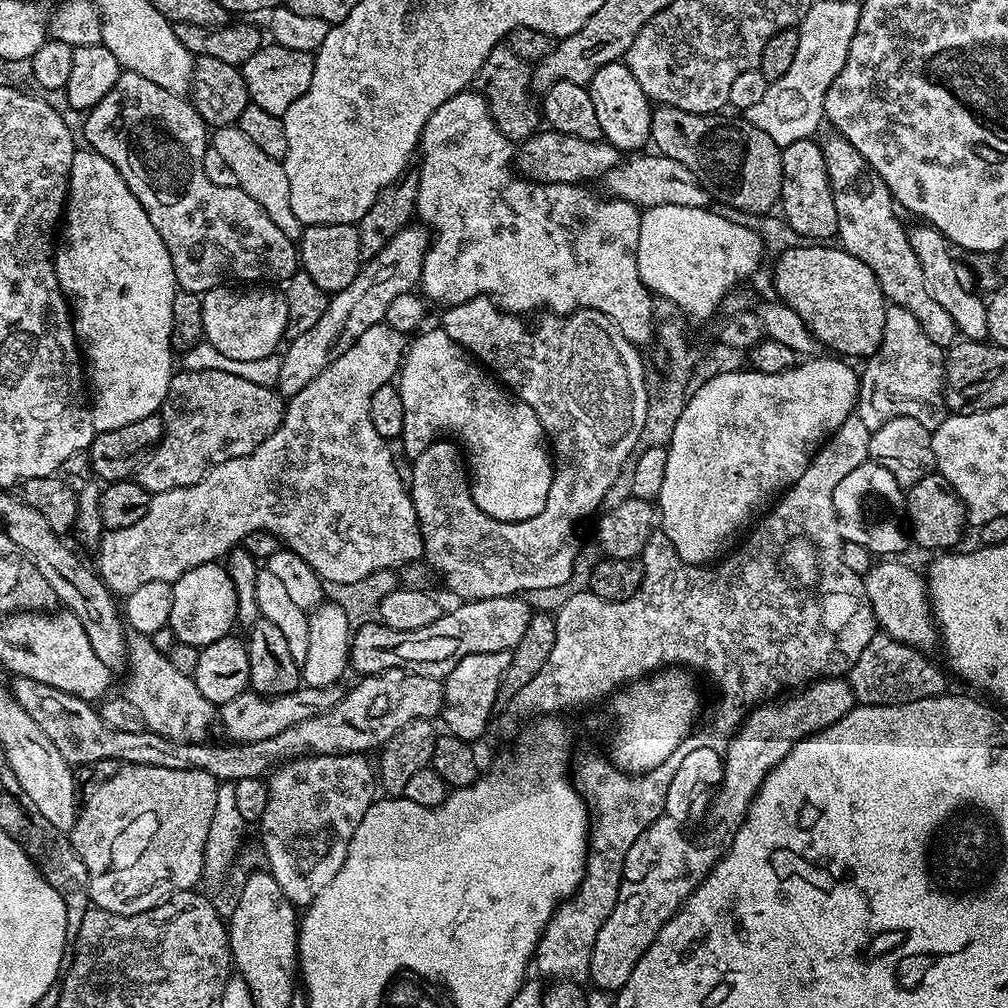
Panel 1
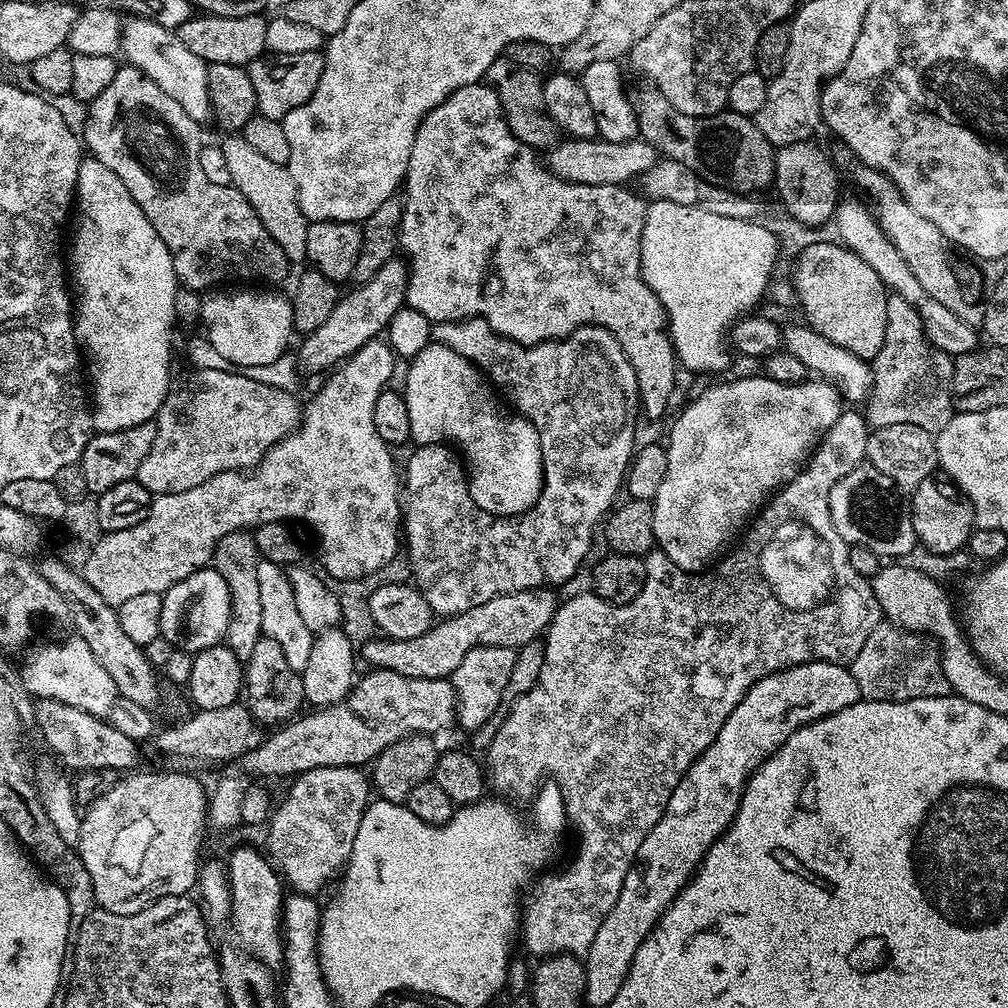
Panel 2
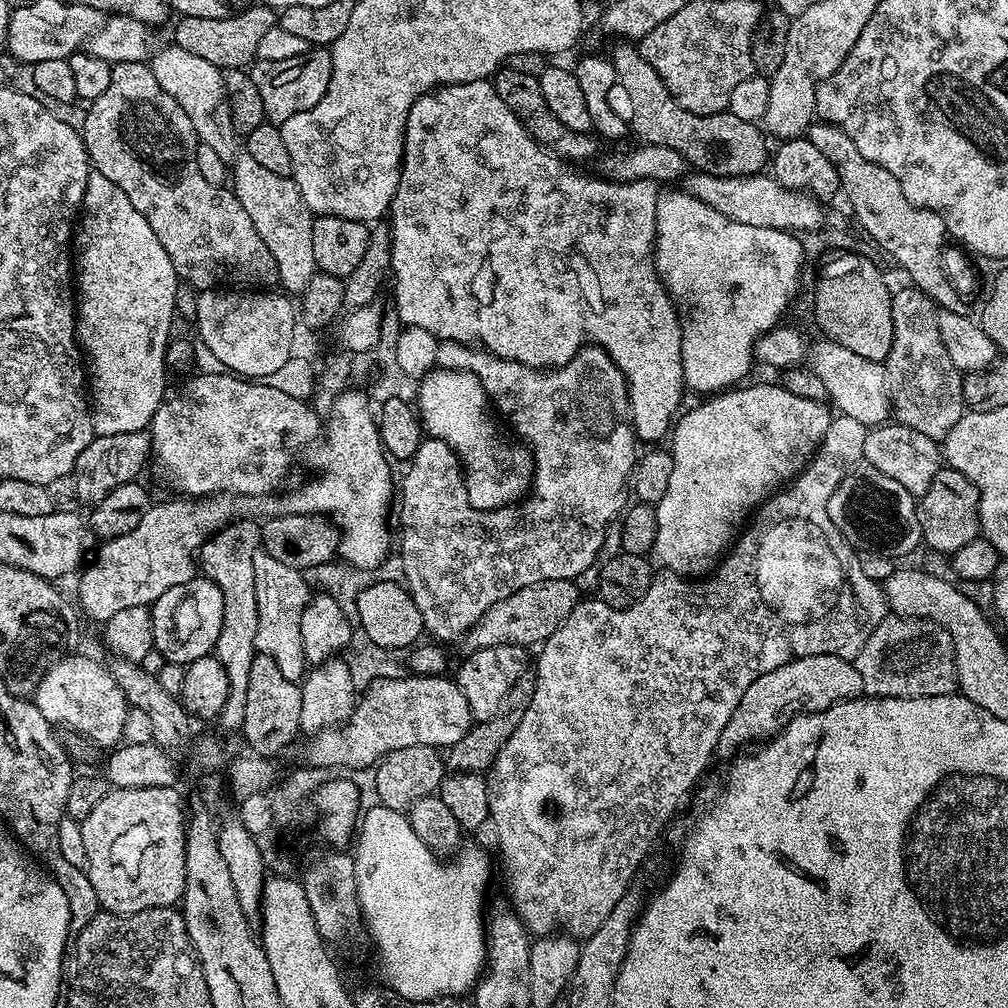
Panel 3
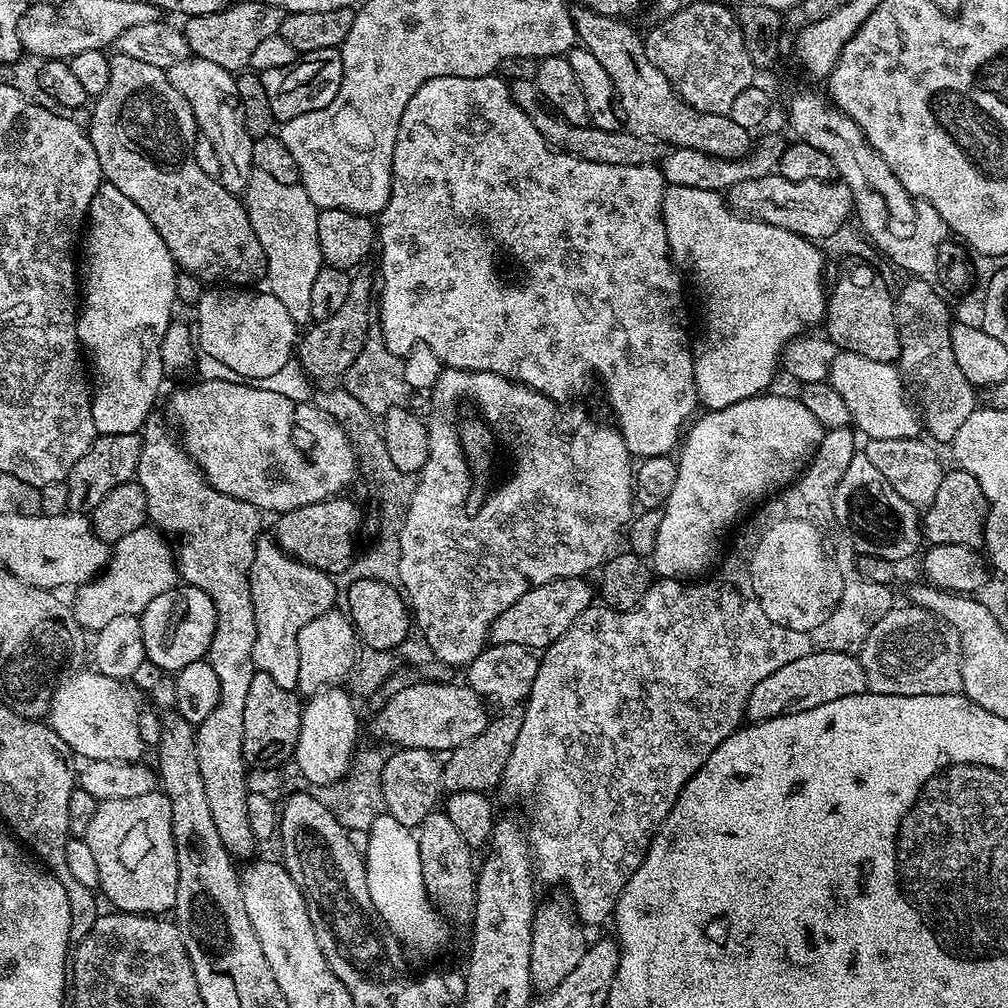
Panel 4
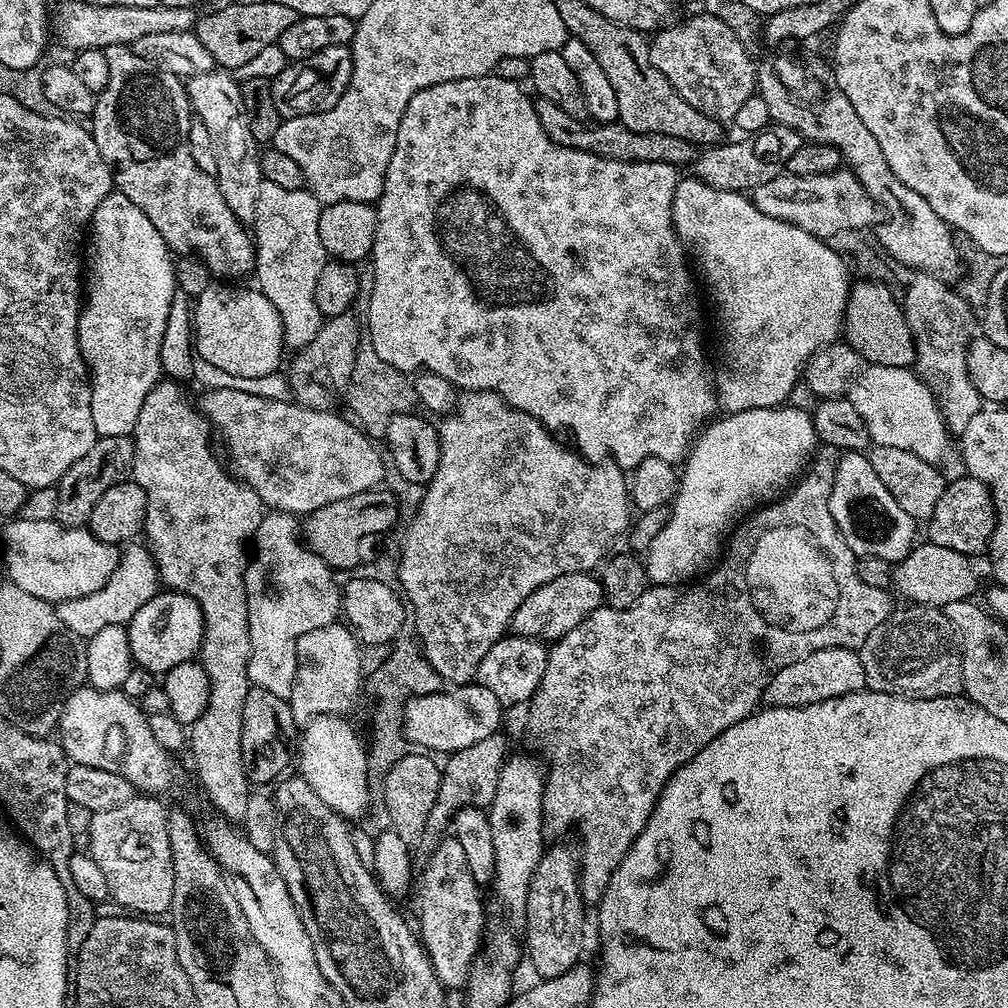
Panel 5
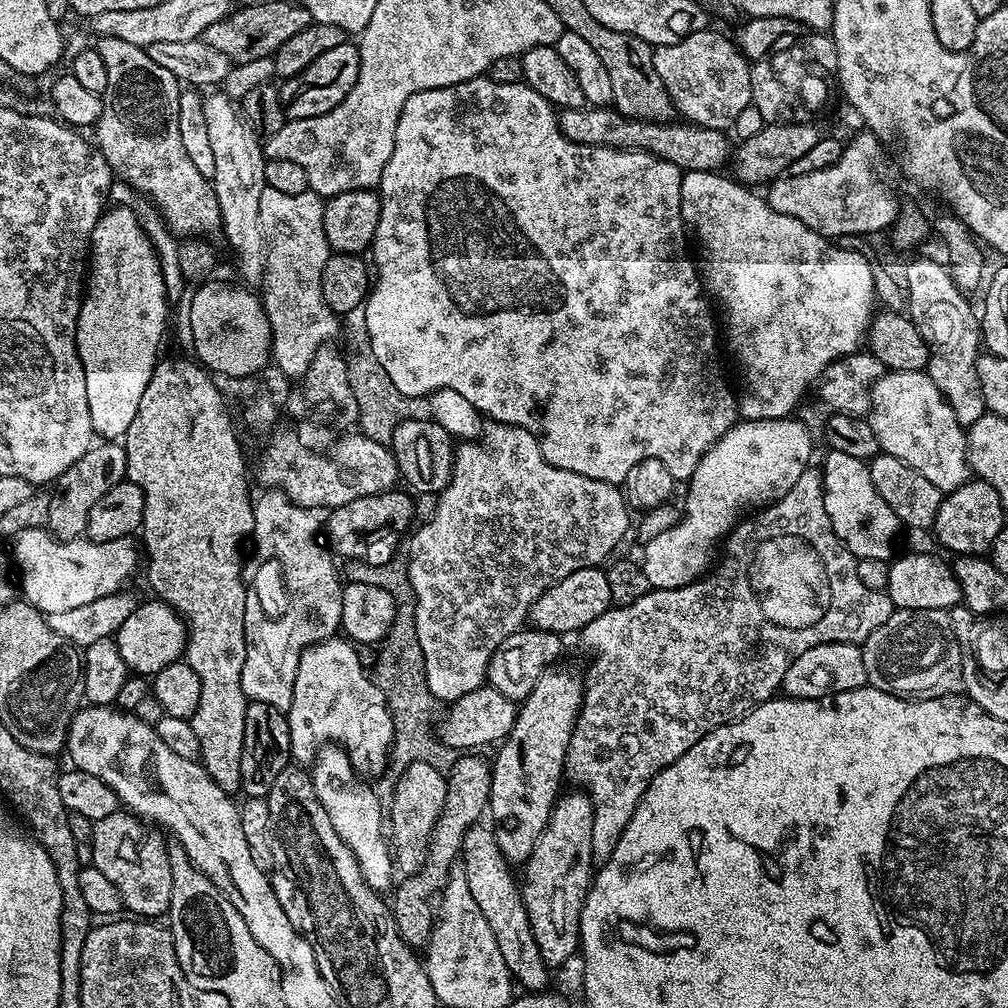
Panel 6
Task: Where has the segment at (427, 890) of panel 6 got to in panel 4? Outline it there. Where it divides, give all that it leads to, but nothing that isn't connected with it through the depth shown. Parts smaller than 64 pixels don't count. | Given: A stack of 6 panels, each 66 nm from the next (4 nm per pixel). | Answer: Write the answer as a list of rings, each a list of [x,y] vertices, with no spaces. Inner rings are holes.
[[[522,704],[512,705],[509,708],[503,709],[499,714],[501,716],[493,715],[489,719],[486,730],[482,730],[482,734],[478,734],[478,738],[470,738],[470,742],[466,742],[447,753],[446,759],[442,764],[444,770],[442,788],[445,793],[483,792],[488,794],[491,793],[491,788],[499,789],[501,787],[504,771],[506,770],[506,762],[510,758],[510,750],[514,750],[514,742],[518,742],[518,730],[522,730],[522,719],[525,717],[525,708]]]

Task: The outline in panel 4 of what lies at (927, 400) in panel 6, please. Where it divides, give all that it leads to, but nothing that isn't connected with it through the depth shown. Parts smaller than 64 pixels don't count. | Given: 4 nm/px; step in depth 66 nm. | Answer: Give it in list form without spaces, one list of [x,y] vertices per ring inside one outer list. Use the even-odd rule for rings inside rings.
[[[840,350],[837,351],[828,371],[827,383],[832,384],[834,390],[838,390],[838,394],[842,394],[842,399],[852,415],[852,424],[861,433],[864,431],[868,440],[878,438],[915,440],[921,435],[922,417],[910,403],[904,378],[896,364],[874,362],[870,358],[862,358],[862,354]]]

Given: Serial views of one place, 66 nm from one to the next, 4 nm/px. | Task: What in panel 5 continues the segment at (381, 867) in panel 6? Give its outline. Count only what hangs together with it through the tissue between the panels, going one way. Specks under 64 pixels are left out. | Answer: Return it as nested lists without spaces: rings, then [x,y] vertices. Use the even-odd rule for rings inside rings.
[[[340,714],[314,716],[303,725],[298,740],[298,774],[330,810],[339,816],[351,818],[369,811],[368,806],[368,753],[355,730]]]

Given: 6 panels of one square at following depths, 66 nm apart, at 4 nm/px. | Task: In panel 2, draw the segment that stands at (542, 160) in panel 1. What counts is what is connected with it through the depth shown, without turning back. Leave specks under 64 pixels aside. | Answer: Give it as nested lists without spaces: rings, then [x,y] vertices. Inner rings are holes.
[[[564,138],[546,152],[548,169],[554,175],[566,182],[578,182],[582,186],[627,185],[646,170],[653,168],[657,159],[658,153],[654,150],[654,146],[639,138],[630,142],[610,142],[599,138],[590,140]]]

